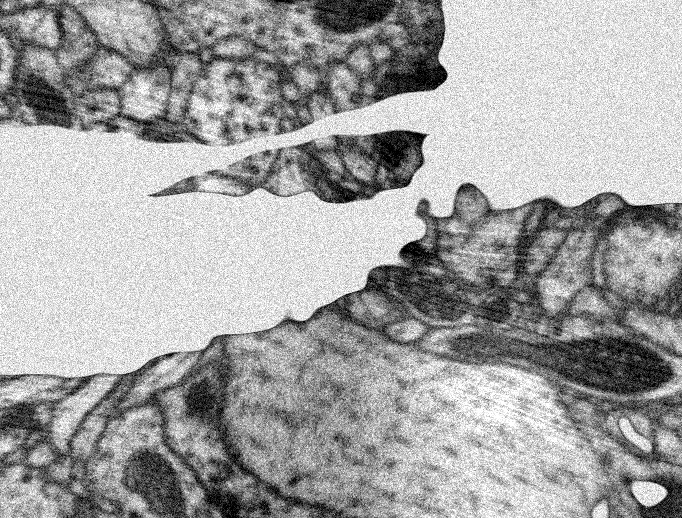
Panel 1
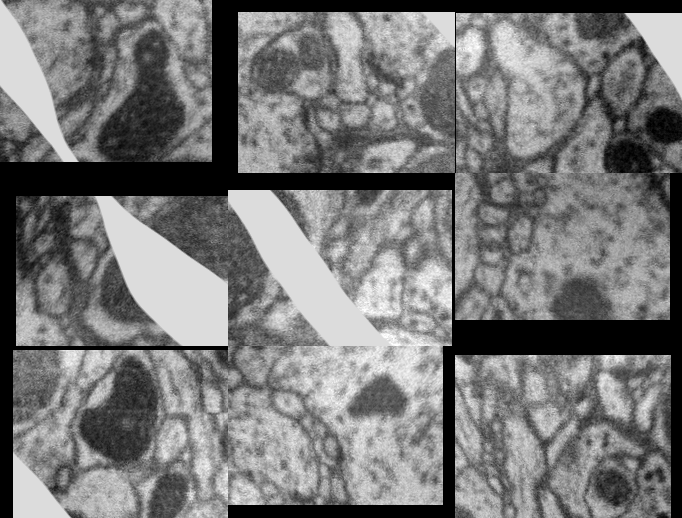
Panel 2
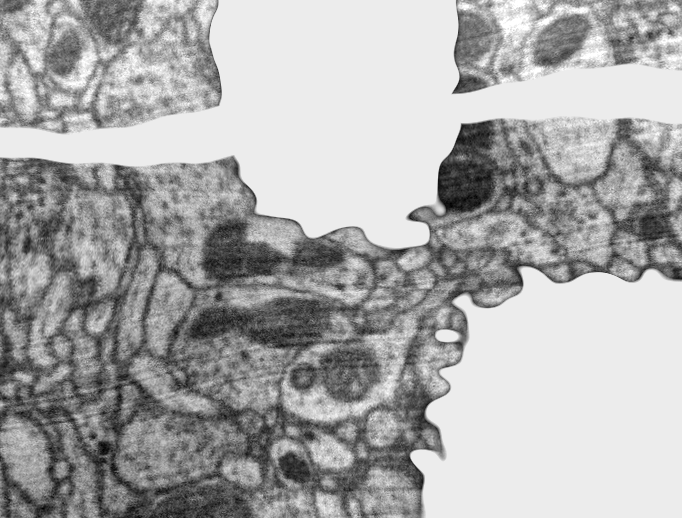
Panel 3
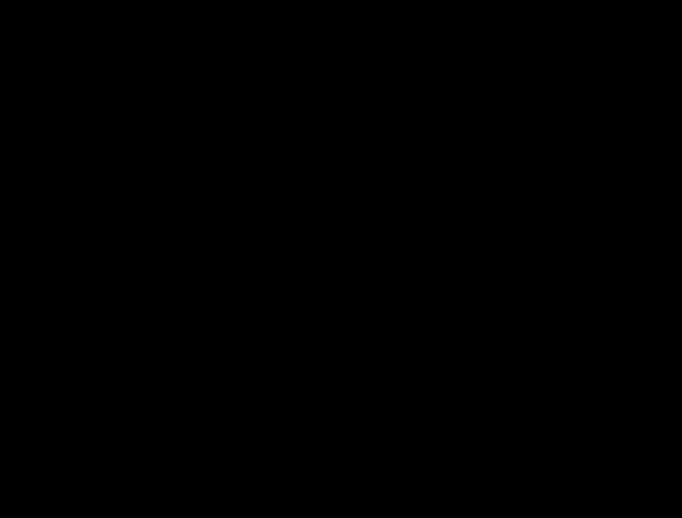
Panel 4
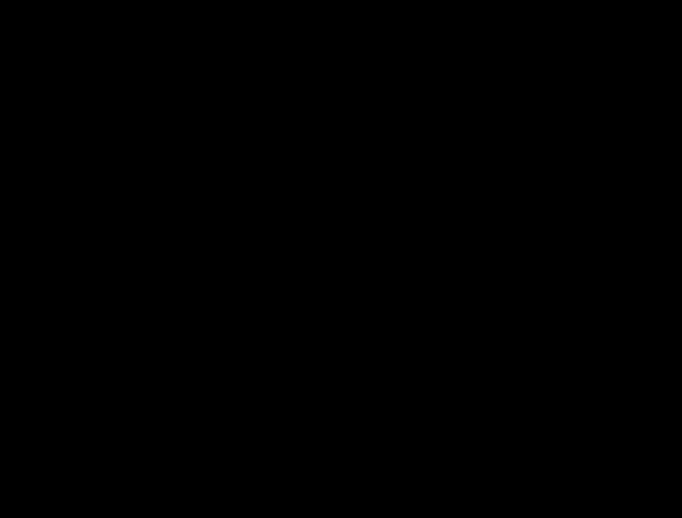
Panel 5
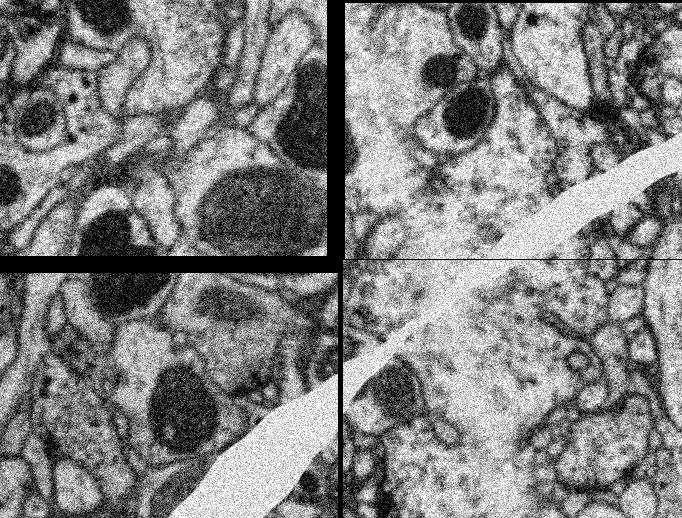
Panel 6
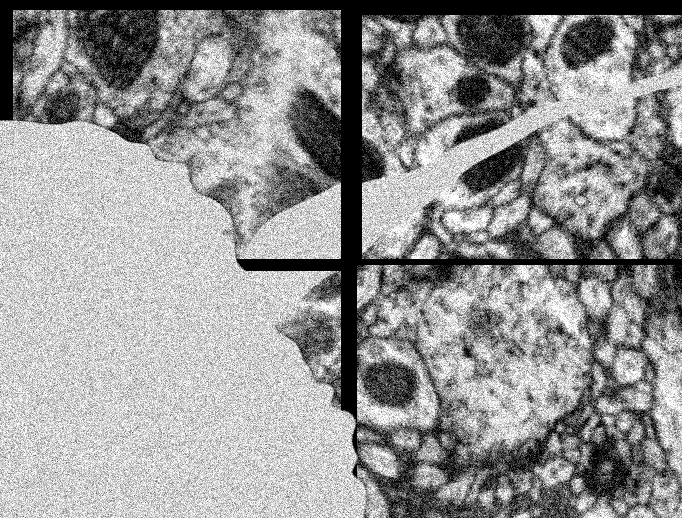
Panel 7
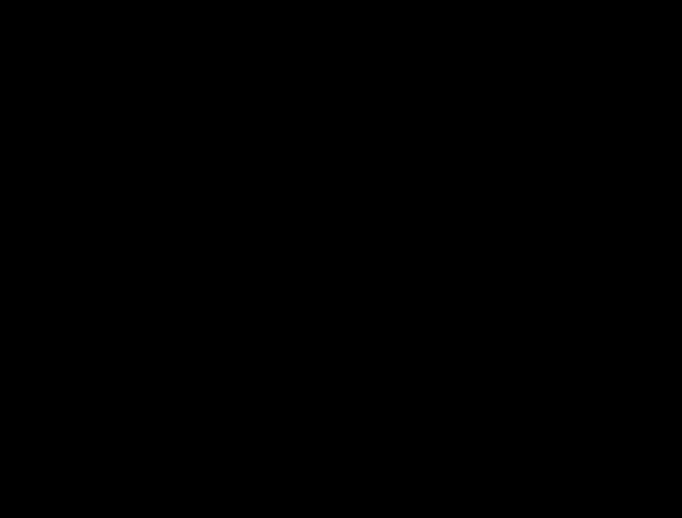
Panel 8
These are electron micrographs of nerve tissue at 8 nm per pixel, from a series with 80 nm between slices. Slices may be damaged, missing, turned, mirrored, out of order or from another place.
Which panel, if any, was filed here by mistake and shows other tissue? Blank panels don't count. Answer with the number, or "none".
1

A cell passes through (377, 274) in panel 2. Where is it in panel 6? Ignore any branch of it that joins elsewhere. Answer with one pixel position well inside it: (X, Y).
(77, 497)

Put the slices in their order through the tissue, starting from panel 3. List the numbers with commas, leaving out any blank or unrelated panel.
3, 7, 6, 2

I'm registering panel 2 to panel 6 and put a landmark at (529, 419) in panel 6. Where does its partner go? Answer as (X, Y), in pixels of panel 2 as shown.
(339, 431)

